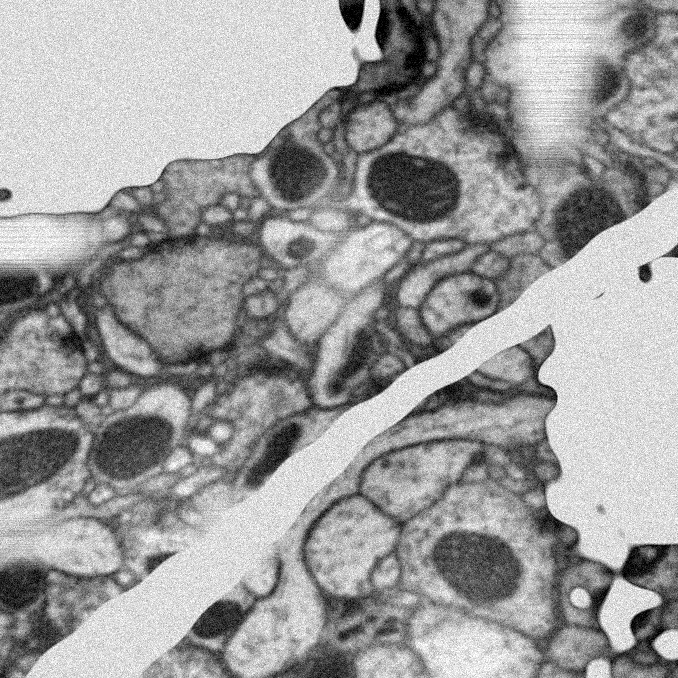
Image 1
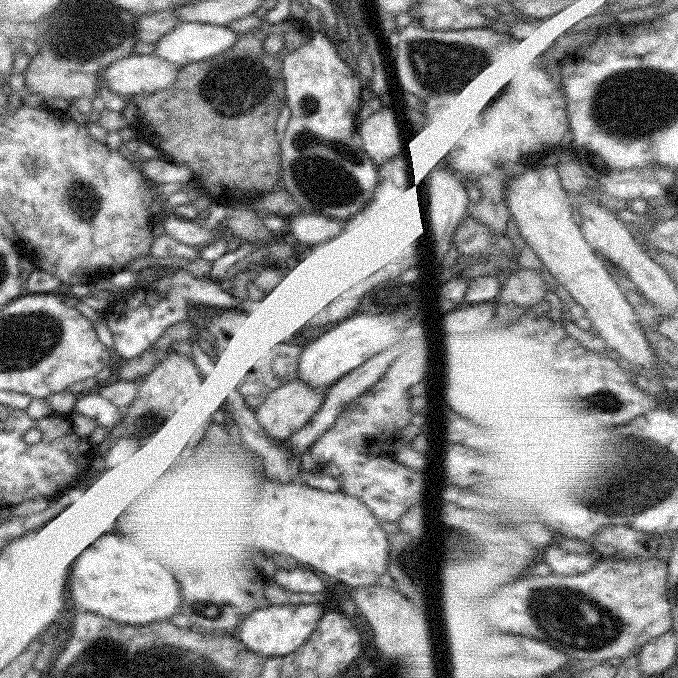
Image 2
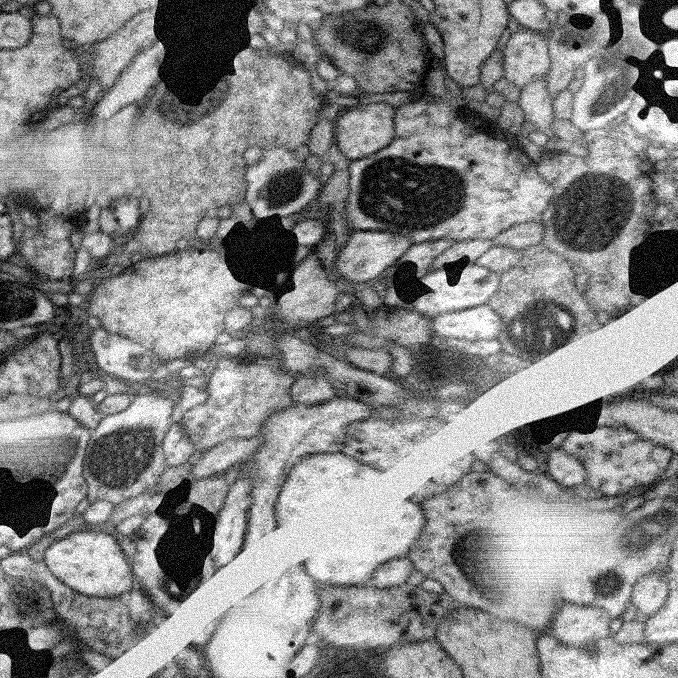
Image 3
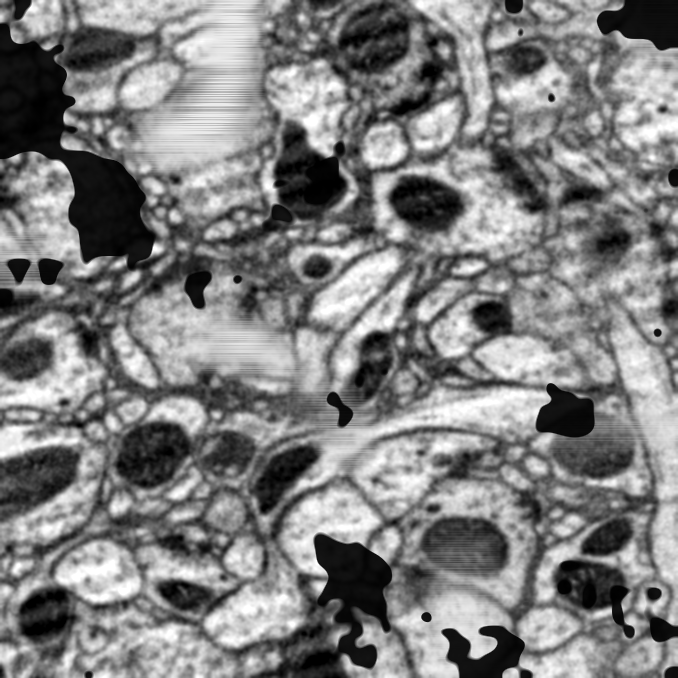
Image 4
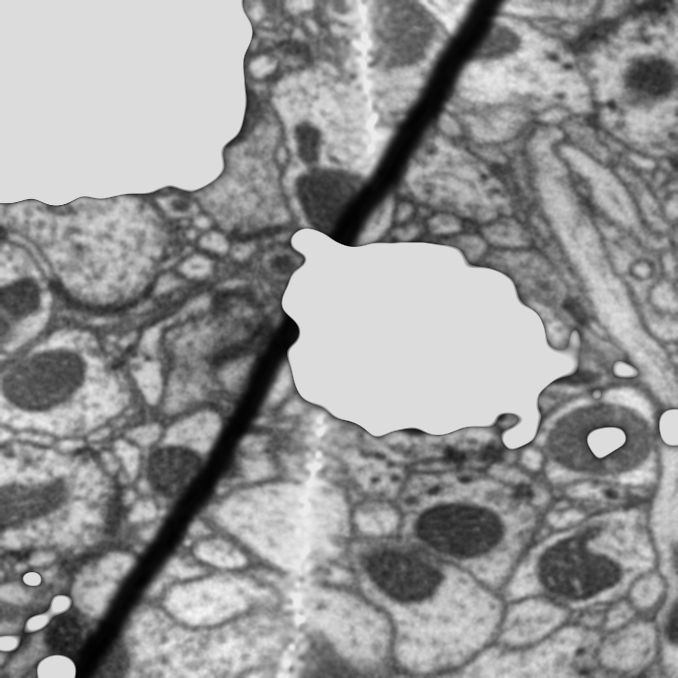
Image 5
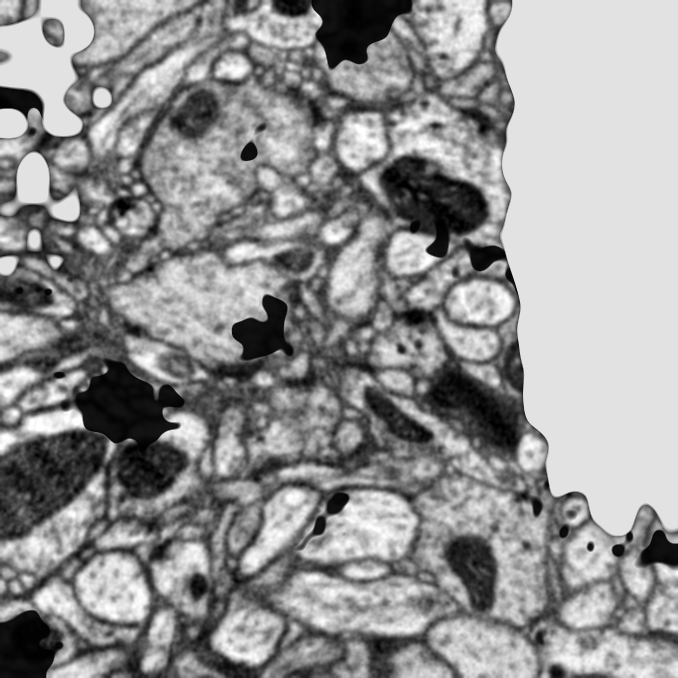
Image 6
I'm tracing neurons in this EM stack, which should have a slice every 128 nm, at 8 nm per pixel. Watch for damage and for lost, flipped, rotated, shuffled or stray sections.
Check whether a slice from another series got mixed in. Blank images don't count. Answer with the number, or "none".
none

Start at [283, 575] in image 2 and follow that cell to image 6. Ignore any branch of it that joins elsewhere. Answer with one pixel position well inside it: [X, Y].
[286, 511]

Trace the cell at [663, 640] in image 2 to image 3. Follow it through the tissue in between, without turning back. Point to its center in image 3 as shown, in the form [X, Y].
[650, 593]

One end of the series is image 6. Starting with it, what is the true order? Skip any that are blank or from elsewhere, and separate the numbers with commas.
6, 3, 1, 4, 5, 2

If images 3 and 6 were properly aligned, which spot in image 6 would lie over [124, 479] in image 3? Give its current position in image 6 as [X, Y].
[154, 491]

